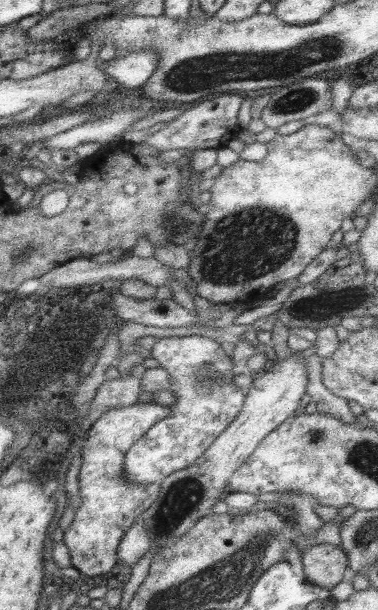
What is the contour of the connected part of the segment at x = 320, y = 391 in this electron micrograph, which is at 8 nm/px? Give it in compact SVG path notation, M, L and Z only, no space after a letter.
M314 353L307 356L304 360L306 371L305 393L310 396L311 402L316 404L316 410L324 413L343 423L355 423L354 415L346 405L347 401L335 394L332 394L323 384L320 378L321 358Z

